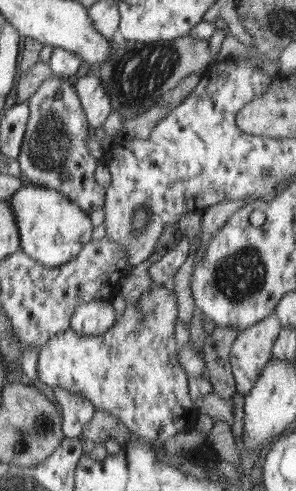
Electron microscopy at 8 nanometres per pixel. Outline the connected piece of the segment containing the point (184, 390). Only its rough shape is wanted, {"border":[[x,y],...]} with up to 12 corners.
{"border":[[153,283],[99,336],[39,350],[38,379],[87,397],[131,437],[196,417],[177,297]]}

